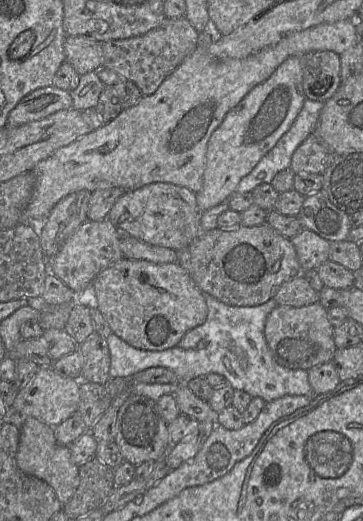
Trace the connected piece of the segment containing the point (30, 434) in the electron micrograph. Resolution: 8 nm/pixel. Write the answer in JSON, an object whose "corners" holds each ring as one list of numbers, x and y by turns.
{"corners":[[22,417,20,441,16,455,18,467,24,473,47,482,65,505,79,485,79,466,73,461,70,446,58,442,54,427,34,417]]}

